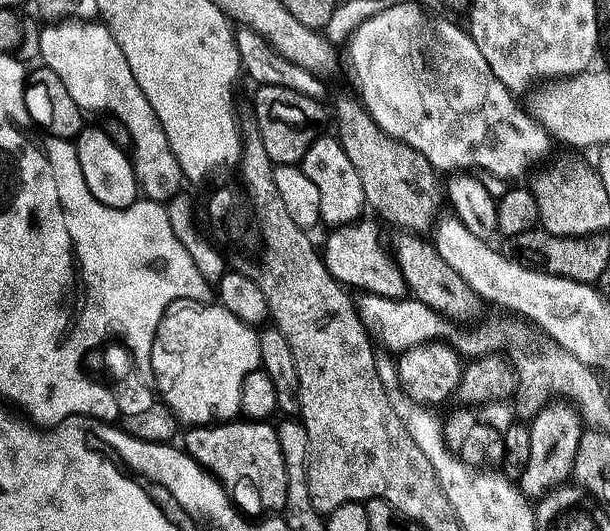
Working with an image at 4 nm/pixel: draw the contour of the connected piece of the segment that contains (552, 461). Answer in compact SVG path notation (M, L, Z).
M552 401L530 420L529 426L533 433L533 449L529 456L529 469L525 469L521 480L521 490L528 499L538 501L574 476L577 449L581 449L585 424L575 406L566 401Z

